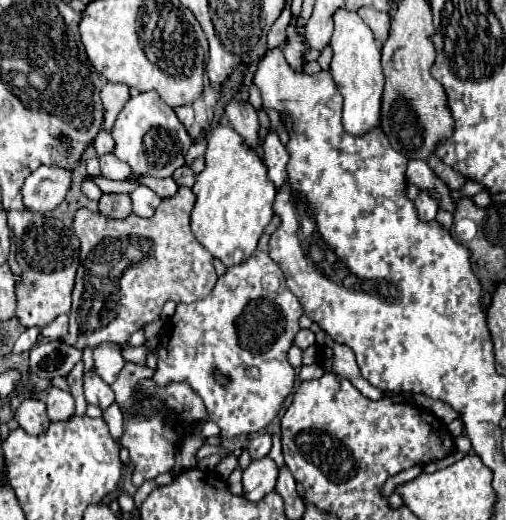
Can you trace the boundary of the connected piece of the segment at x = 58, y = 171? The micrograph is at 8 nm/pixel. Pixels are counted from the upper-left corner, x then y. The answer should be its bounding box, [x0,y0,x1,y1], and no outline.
[22,166,72,214]

